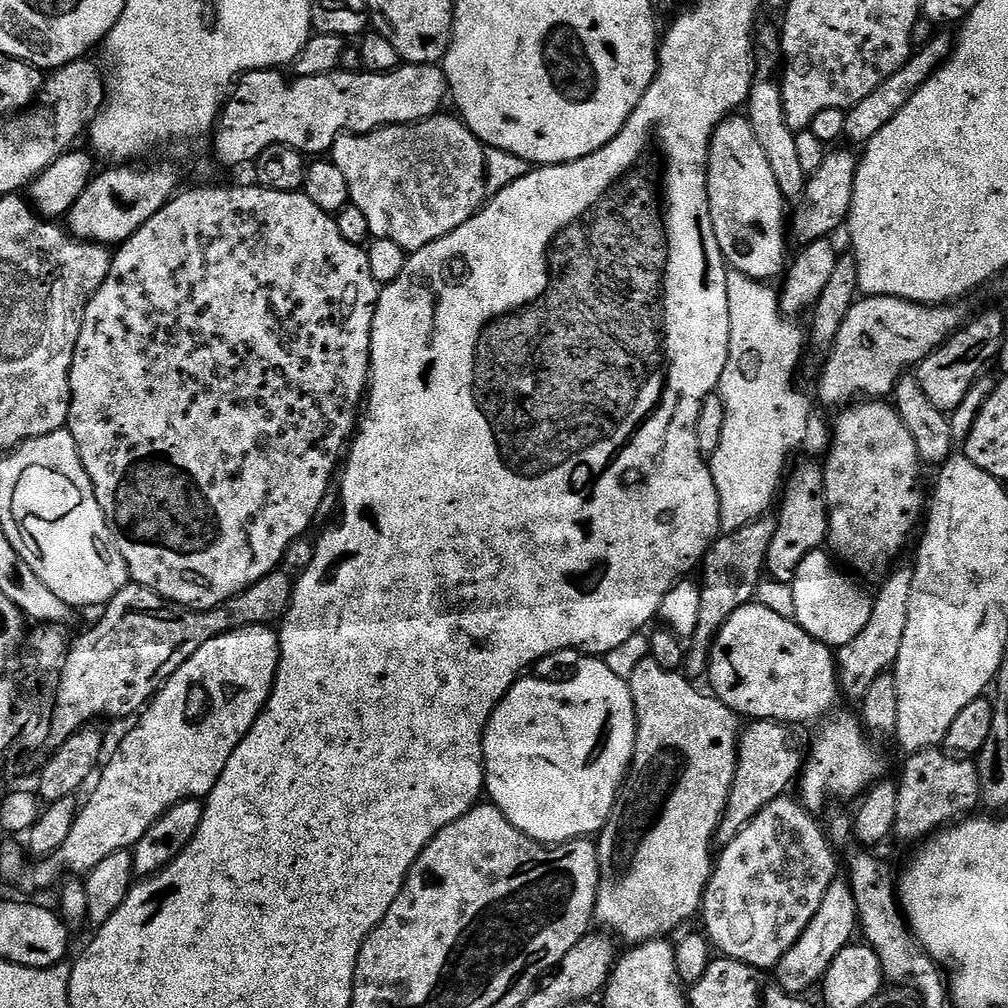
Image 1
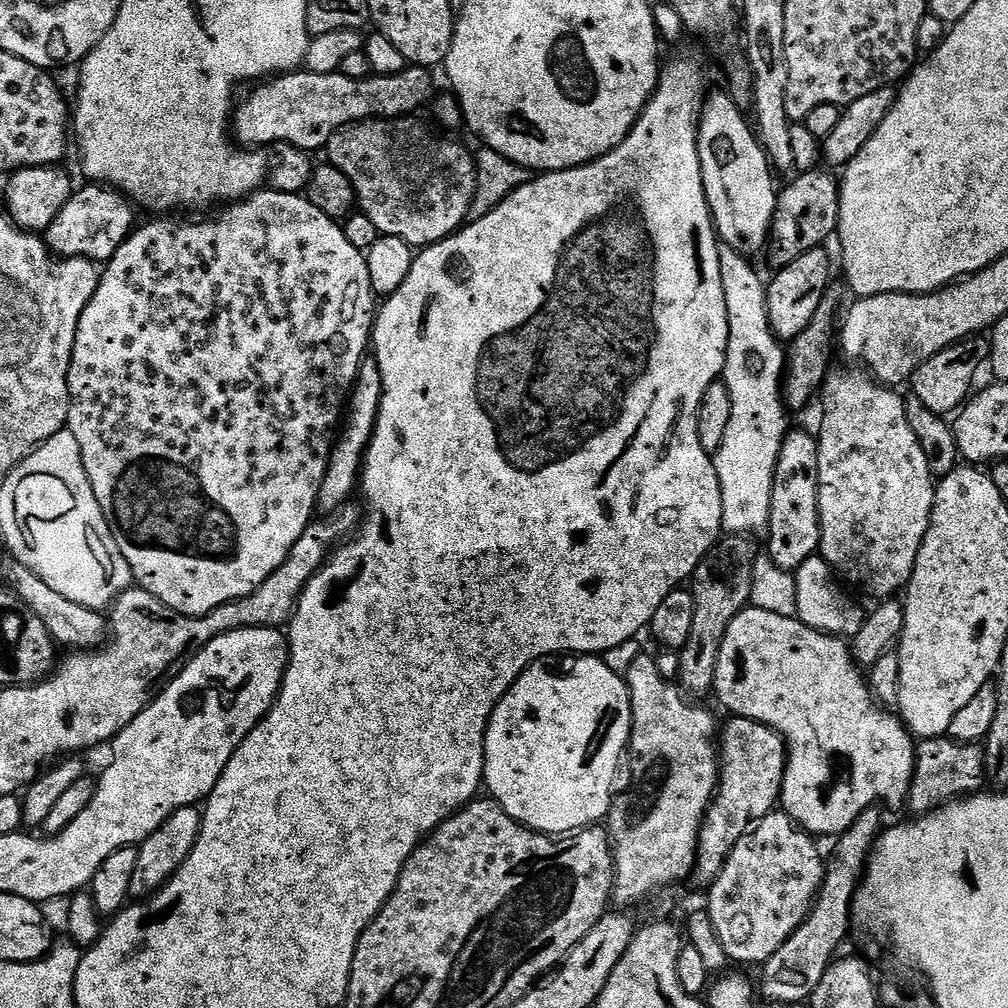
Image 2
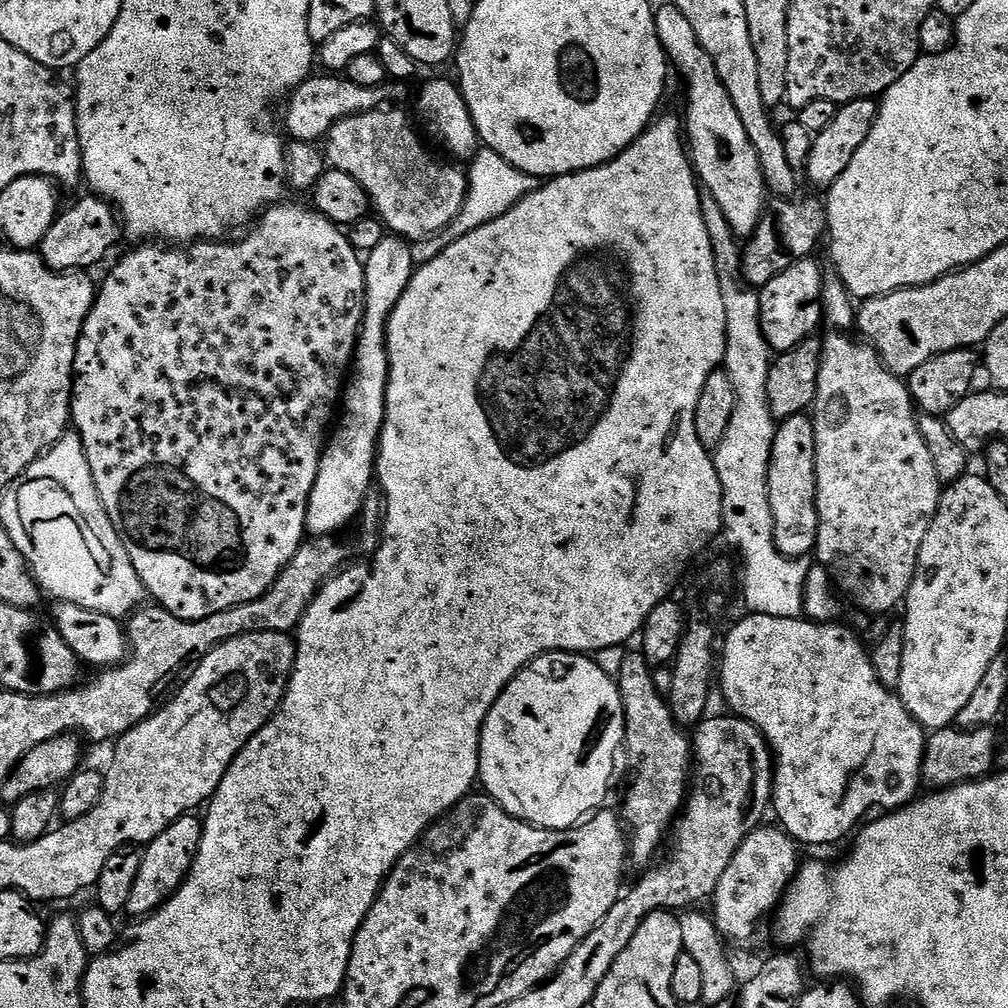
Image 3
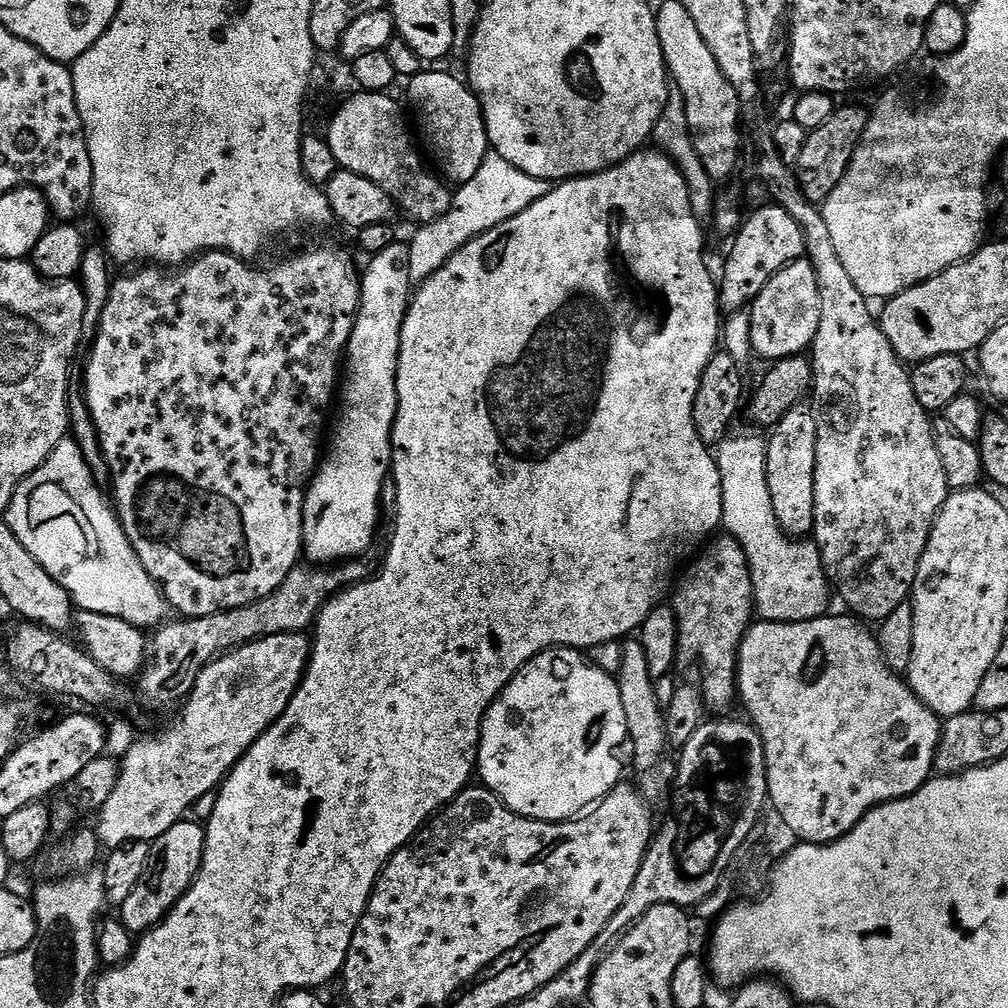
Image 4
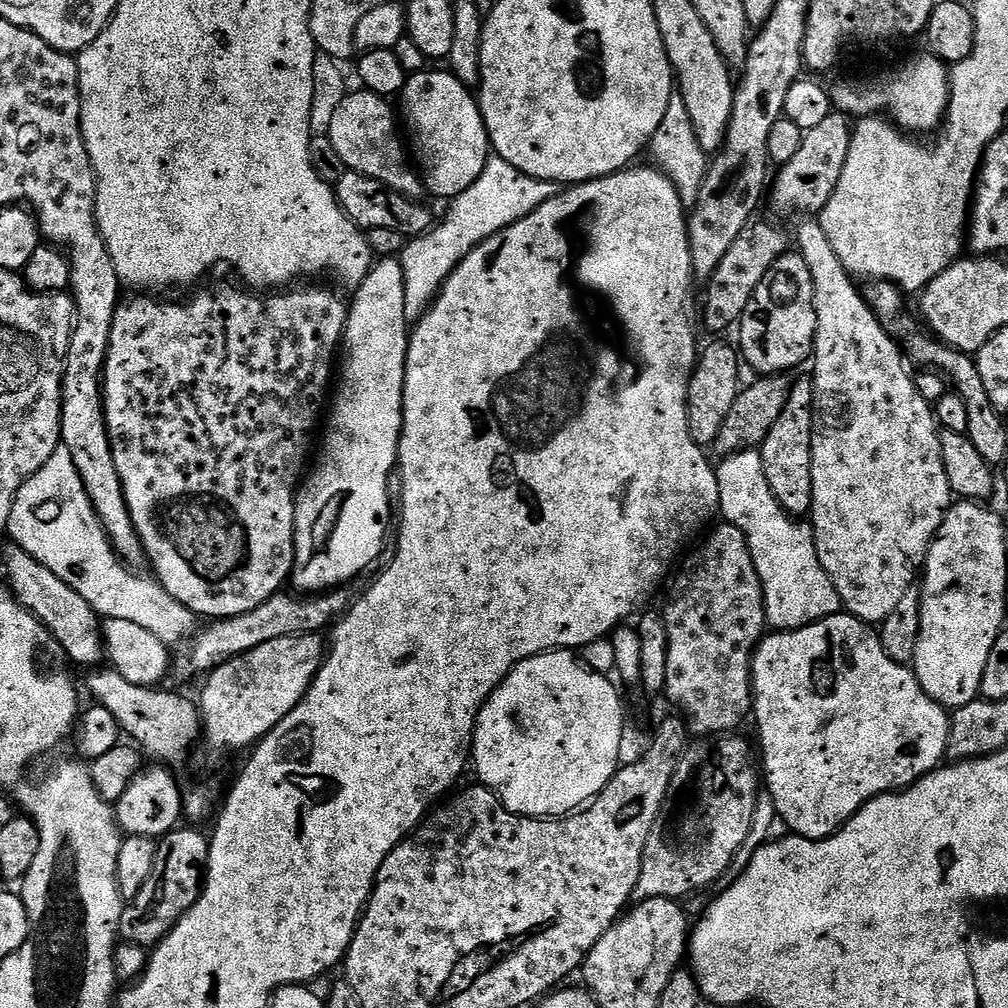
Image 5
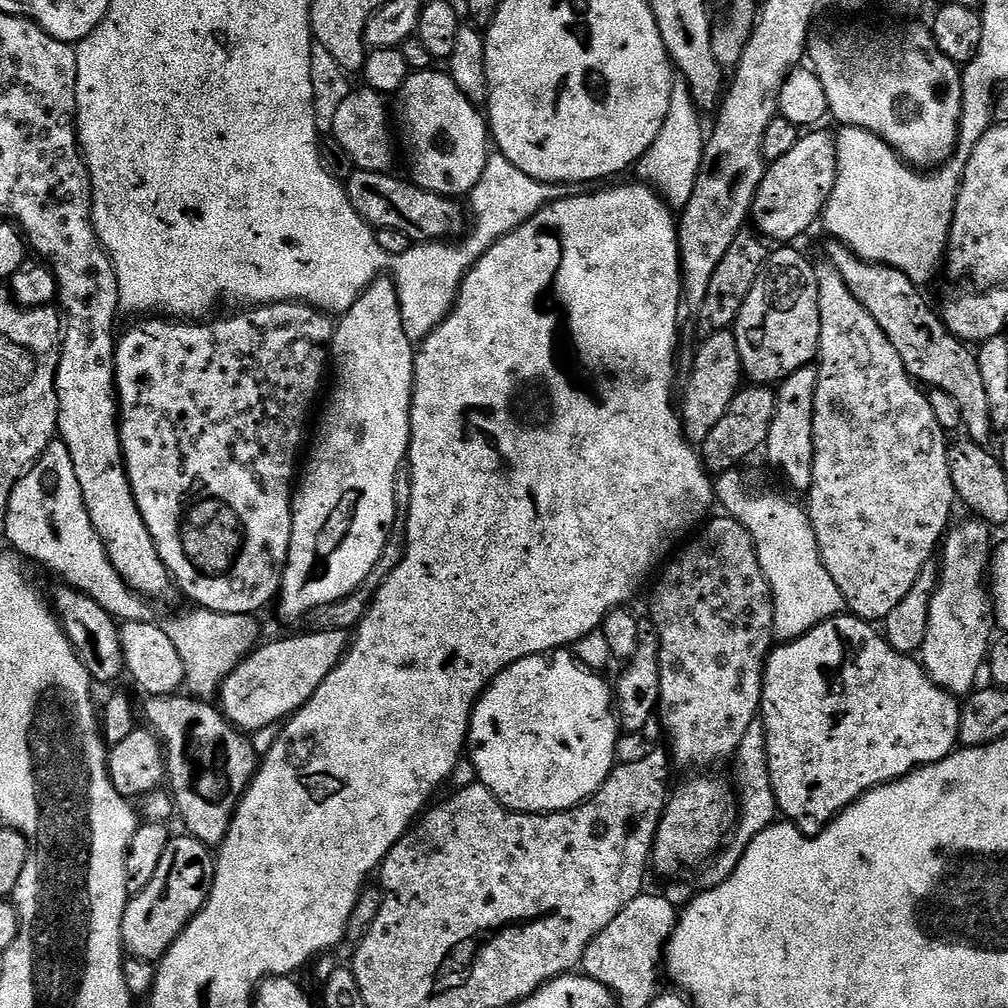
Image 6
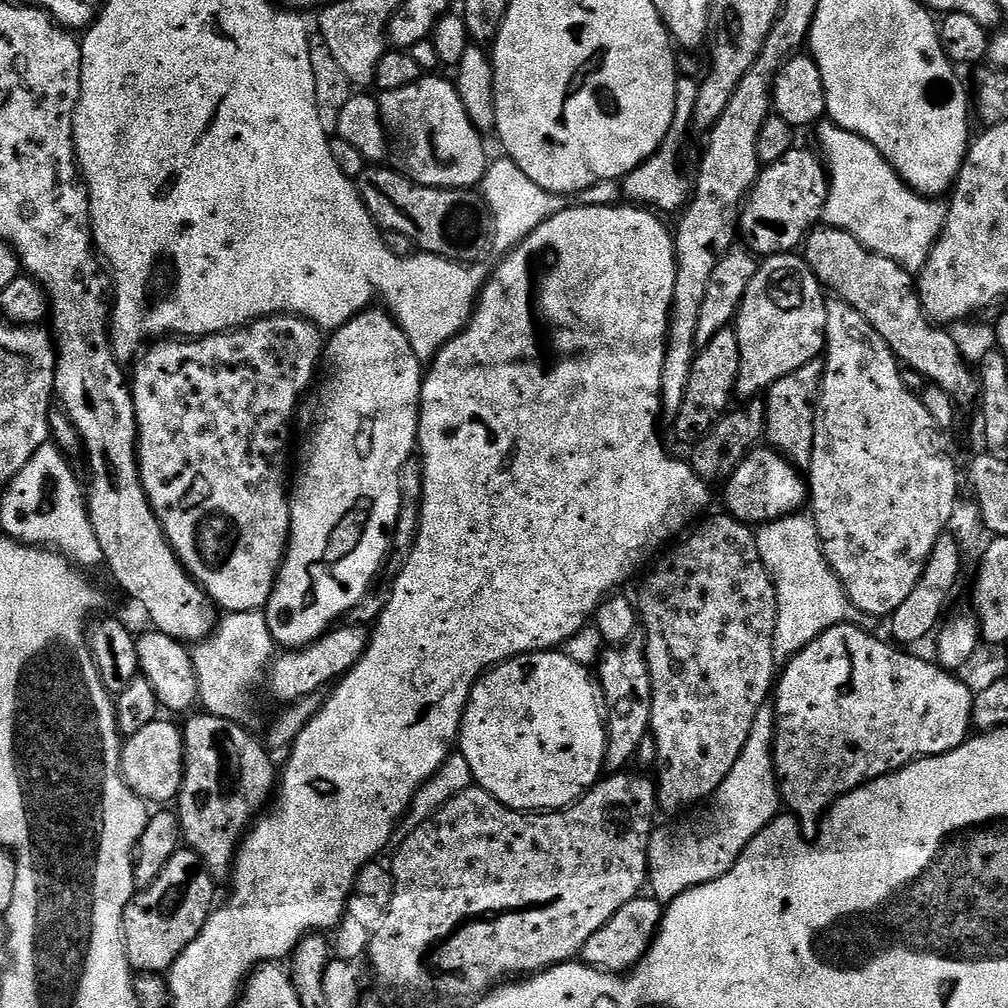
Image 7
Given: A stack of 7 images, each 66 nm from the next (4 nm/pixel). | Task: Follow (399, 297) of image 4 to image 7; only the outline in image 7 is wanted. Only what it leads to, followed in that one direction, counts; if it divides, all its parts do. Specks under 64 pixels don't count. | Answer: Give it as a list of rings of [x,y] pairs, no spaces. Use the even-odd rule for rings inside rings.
[[[369,306],[359,312],[350,322],[335,329],[327,337],[322,357],[322,371],[318,376],[318,383],[311,389],[310,395],[301,403],[298,409],[298,440],[300,436],[300,453],[294,456],[294,479],[290,484],[290,534],[288,535],[288,550],[284,554],[284,562],[280,565],[280,573],[276,576],[276,584],[266,607],[263,609],[266,622],[270,626],[270,634],[277,645],[288,650],[303,648],[320,639],[337,623],[339,618],[347,617],[348,612],[368,593],[374,581],[381,575],[384,561],[390,551],[390,541],[397,531],[400,522],[400,471],[408,459],[413,459],[417,451],[416,435],[420,421],[420,391],[424,385],[425,369],[422,362],[414,354],[406,334],[396,320],[383,307]]]

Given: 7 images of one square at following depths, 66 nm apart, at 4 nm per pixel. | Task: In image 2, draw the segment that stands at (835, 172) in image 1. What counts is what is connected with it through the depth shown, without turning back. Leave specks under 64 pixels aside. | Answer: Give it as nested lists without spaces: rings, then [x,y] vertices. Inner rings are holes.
[[[817,167],[811,172],[799,173],[788,185],[779,189],[776,197],[776,209],[774,210],[774,218],[772,219],[772,230],[766,245],[766,257],[773,264],[773,269],[779,270],[790,266],[790,262],[802,258],[802,254],[806,254],[806,250],[814,250],[821,246],[827,245],[828,239],[835,237],[838,232],[840,222],[840,180],[832,177],[831,171],[825,170],[823,167]]]

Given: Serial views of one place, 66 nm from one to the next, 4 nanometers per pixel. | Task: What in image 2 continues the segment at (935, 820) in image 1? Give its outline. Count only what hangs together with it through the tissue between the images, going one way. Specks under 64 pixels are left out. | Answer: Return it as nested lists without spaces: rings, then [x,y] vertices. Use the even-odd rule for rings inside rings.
[[[947,735],[919,741],[916,745],[914,778],[908,791],[906,808],[912,814],[933,812],[936,808],[971,796],[985,787],[984,750],[980,744],[960,744]]]

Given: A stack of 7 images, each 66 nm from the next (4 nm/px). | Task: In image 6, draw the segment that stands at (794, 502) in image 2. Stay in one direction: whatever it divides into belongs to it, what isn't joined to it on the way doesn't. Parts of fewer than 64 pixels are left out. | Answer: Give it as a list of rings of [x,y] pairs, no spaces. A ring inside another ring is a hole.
[[[809,366],[794,370],[775,389],[776,409],[774,422],[770,422],[770,434],[762,449],[768,455],[772,468],[800,494],[806,494],[812,488],[814,474],[814,390],[816,389],[816,370]]]

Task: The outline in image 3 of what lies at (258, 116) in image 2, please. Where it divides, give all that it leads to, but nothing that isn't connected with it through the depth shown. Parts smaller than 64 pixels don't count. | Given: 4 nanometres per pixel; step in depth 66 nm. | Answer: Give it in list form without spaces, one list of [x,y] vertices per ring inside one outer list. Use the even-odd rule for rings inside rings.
[[[336,74],[313,75],[304,81],[295,92],[291,93],[292,105],[288,108],[288,132],[292,140],[307,140],[320,142],[327,137],[328,132],[339,120],[344,120],[354,114],[372,112],[381,107],[388,96],[387,87],[367,88],[354,86],[346,78]]]

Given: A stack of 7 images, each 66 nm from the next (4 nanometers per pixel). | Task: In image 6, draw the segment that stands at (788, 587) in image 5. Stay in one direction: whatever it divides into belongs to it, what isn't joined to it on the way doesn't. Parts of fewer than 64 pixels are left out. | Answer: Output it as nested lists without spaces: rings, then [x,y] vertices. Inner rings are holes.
[[[733,470],[721,472],[714,480],[714,500],[720,504],[725,513],[737,520],[746,531],[752,536],[752,541],[758,554],[758,566],[762,566],[762,574],[772,591],[772,635],[777,641],[787,642],[796,640],[802,634],[806,634],[814,626],[826,622],[830,618],[841,615],[846,605],[838,586],[834,586],[834,578],[826,570],[822,562],[822,554],[818,550],[818,542],[814,538],[812,523],[807,511],[772,492],[759,492],[754,485],[748,481],[744,470]]]

